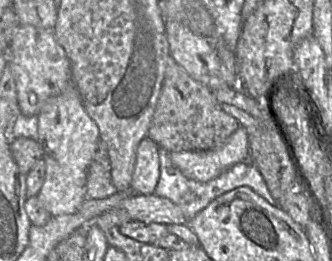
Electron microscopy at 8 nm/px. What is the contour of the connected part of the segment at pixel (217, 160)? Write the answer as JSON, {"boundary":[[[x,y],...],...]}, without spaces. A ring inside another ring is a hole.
{"boundary":[[[240,126],[219,147],[209,150],[169,151],[172,164],[195,181],[208,182],[250,156],[247,129]]]}

